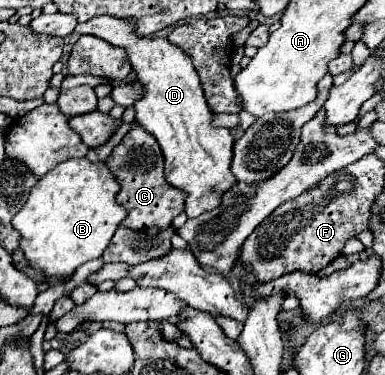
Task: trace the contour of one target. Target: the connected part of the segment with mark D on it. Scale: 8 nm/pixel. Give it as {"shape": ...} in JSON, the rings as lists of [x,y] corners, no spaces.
{"shape":[[[94,16],[94,20],[78,24],[76,34],[92,34],[126,50],[126,58],[136,76],[134,82],[142,86],[142,98],[134,102],[136,122],[158,140],[164,152],[166,180],[188,194],[184,212],[188,218],[196,218],[216,208],[220,196],[236,184],[230,172],[234,140],[226,128],[212,126],[212,114],[190,56],[162,36],[138,36],[134,32],[134,20],[116,16]]]}

